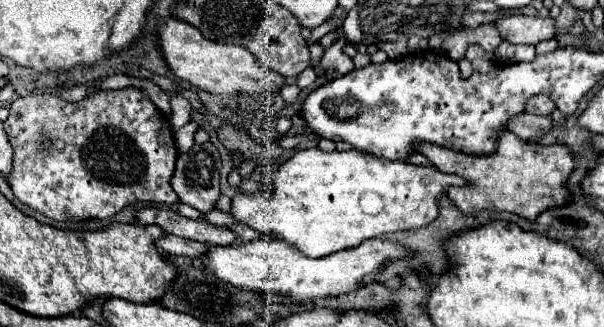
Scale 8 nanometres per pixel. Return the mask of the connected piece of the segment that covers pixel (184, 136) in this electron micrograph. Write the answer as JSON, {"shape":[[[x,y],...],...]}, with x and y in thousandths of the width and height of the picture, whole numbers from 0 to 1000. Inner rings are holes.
{"shape":[[[315,370],[290,407],[291,440],[298,465],[311,465],[321,443],[321,410],[329,394],[326,379]]]}

